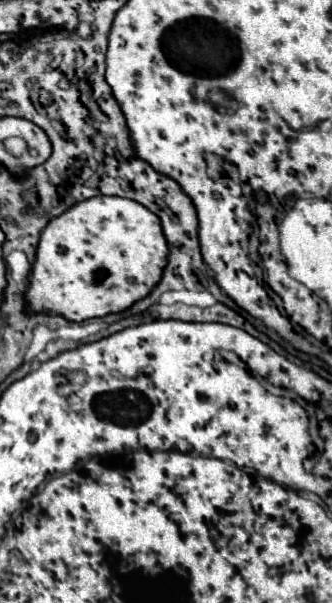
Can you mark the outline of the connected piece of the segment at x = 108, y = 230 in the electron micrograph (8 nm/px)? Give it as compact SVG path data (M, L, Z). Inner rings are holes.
M95 196L95 198L89 198L89 200L83 200L83 202L77 202L73 204L71 208L67 208L61 216L53 218L43 234L41 234L41 240L39 240L39 248L37 248L37 258L35 258L35 264L33 264L33 270L31 270L31 282L27 286L27 292L25 292L25 302L27 302L27 312L29 314L59 314L63 318L67 318L69 322L83 322L83 320L89 320L89 318L101 318L101 316L107 316L107 314L119 314L119 312L125 312L129 310L135 302L143 300L163 278L163 270L167 266L167 258L169 258L169 246L167 246L167 240L165 240L165 234L163 234L163 228L161 228L161 222L159 218L147 210L143 204L135 202L135 200L129 200L129 198L119 198L119 196Z

